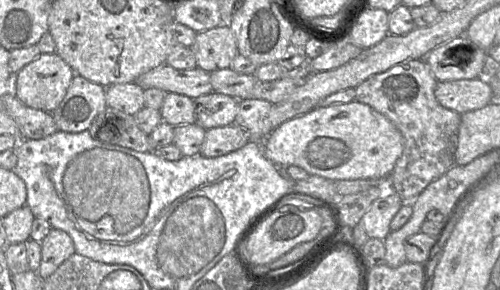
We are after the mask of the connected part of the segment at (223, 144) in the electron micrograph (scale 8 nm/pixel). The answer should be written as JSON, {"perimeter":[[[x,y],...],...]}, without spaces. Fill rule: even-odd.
{"perimeter":[[[236,124],[206,129],[200,154],[218,157],[235,151],[249,142],[249,133]]]}

